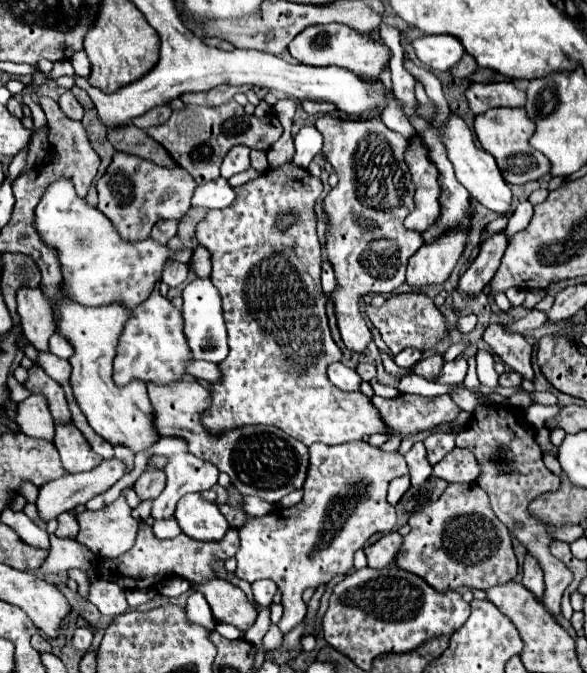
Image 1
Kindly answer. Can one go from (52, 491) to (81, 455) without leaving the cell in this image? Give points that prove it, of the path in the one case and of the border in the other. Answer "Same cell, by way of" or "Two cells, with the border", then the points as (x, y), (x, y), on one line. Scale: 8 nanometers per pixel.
Two cells, with the border (66, 474), (78, 474), (85, 473), (86, 471), (93, 471), (96, 467), (98, 467), (98, 465), (103, 461), (103, 459)

